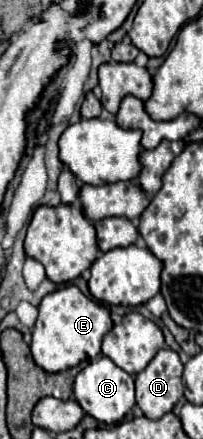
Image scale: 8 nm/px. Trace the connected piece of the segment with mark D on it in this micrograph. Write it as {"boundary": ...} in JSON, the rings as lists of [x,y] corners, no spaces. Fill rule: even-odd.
{"boundary":[[[163,348],[155,354],[149,366],[137,374],[137,406],[147,418],[161,418],[163,414],[171,412],[179,398],[183,397],[183,369],[179,354],[171,348]]]}

